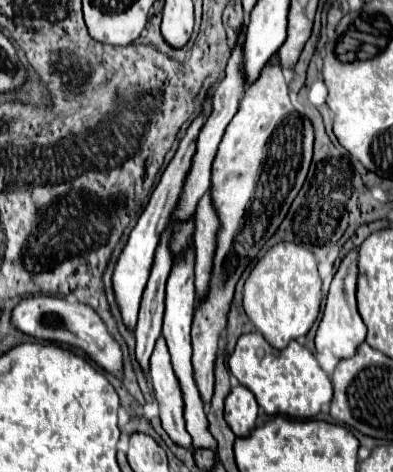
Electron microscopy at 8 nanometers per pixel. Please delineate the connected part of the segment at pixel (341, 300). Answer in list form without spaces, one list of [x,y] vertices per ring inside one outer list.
[[[353,247],[341,261],[333,281],[331,281],[331,289],[327,295],[327,307],[325,307],[325,315],[319,323],[317,329],[317,337],[315,337],[315,345],[317,351],[323,349],[331,349],[335,353],[337,359],[343,357],[351,357],[355,353],[355,349],[361,345],[361,341],[365,341],[367,329],[365,323],[361,321],[361,315],[357,311],[357,299],[355,299],[355,291],[357,291],[357,261],[359,261],[359,247]]]

